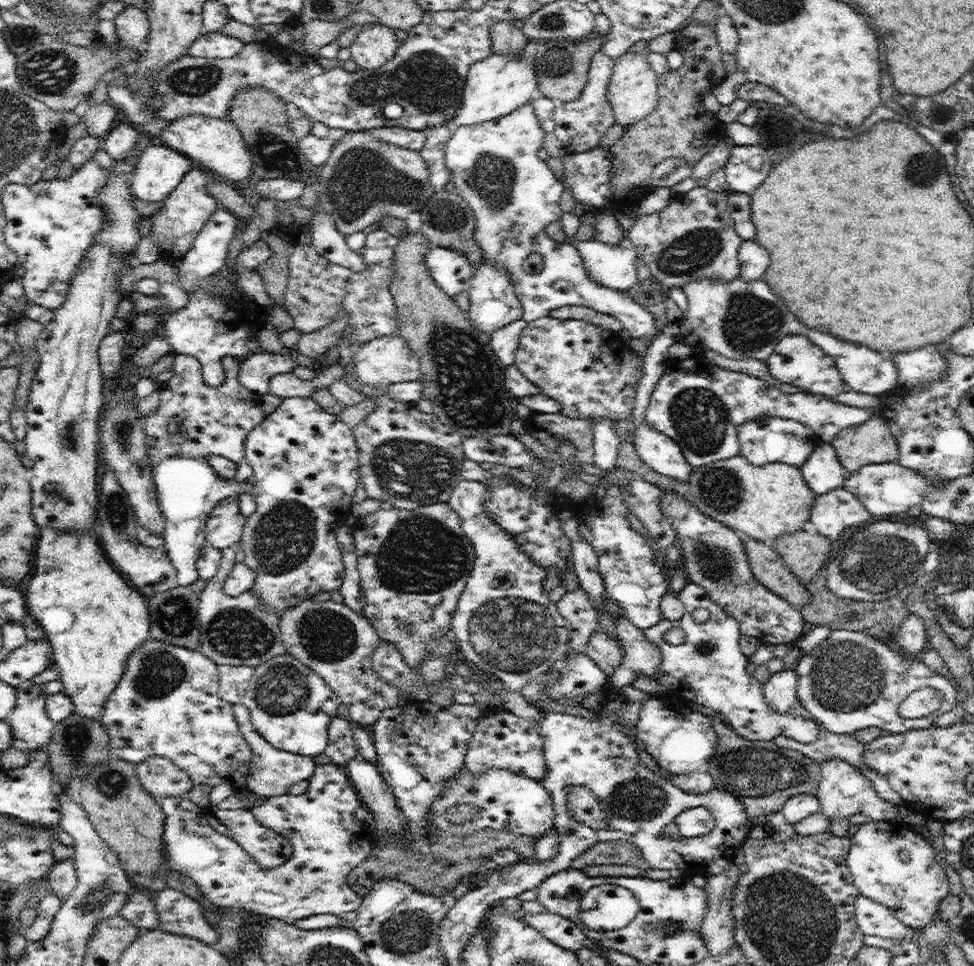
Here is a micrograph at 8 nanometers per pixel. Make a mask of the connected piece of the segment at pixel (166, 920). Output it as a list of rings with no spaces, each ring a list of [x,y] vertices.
[[[169,887],[162,891],[152,892],[152,896],[154,908],[158,914],[158,928],[216,946],[219,931],[208,924],[204,918],[204,909],[196,900]]]

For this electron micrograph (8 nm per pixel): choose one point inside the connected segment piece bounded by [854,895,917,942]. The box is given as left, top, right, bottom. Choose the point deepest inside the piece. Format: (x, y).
(872, 918)

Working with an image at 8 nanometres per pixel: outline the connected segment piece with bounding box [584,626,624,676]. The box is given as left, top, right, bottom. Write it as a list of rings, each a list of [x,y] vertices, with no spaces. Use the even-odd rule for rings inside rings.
[[[600,628],[590,636],[588,644],[584,647],[584,652],[603,670],[608,676],[612,676],[617,666],[623,661],[623,650],[620,648],[616,638]]]

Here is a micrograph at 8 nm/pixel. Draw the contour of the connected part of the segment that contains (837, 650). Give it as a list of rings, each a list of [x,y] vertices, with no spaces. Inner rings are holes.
[[[832,630],[828,636],[827,640],[824,640],[820,645],[814,647],[810,652],[806,652],[806,654],[802,657],[802,659],[797,662],[792,667],[798,673],[798,684],[797,684],[797,695],[802,703],[802,706],[811,714],[812,718],[814,718],[818,725],[823,728],[826,727],[826,730],[830,730],[836,734],[854,734],[856,730],[862,730],[862,728],[868,728],[869,726],[877,726],[881,728],[881,730],[885,734],[889,733],[907,733],[909,730],[918,730],[925,729],[929,726],[935,724],[936,718],[938,718],[941,714],[945,712],[951,711],[954,708],[955,700],[956,700],[956,688],[952,687],[952,685],[948,682],[947,678],[944,678],[940,673],[937,673],[934,670],[930,670],[919,657],[917,656],[908,656],[904,655],[900,652],[896,652],[892,650],[892,648],[886,643],[882,641],[878,641],[874,637],[864,634],[862,631],[856,630]],[[924,686],[931,686],[936,690],[939,690],[942,693],[942,702],[939,706],[939,709],[934,711],[932,714],[925,716],[924,718],[902,718],[900,714],[898,714],[898,709],[902,701],[915,690],[922,688]]]

